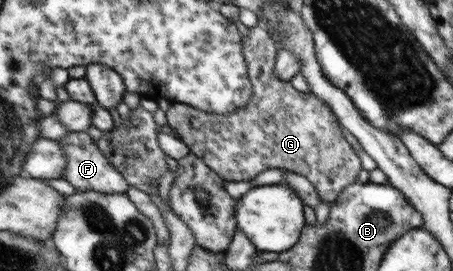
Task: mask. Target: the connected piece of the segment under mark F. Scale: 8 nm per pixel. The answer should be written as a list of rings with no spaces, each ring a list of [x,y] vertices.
[[[87,131],[71,132],[57,139],[65,156],[66,168],[63,178],[68,180],[77,191],[97,190],[104,194],[127,193],[130,183],[118,172],[118,169],[110,164],[108,158],[102,154],[95,140],[88,135]]]

